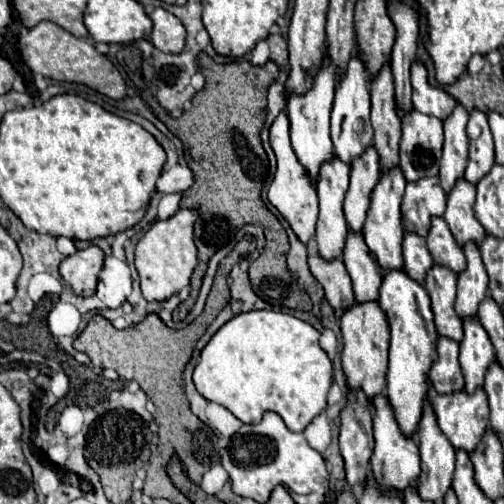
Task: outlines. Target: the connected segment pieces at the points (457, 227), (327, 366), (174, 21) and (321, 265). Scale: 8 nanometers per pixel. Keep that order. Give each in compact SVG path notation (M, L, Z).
M464 177L456 181L452 191L448 193L448 207L444 211L444 219L460 245L474 241L480 243L486 235L484 227L474 215L474 199L476 199L476 185L468 183Z
M260 309L260 311L240 313L240 315L236 315L234 319L230 319L226 325L222 325L222 327L218 329L218 333L216 333L216 335L208 341L208 345L202 349L200 359L198 359L198 365L196 365L196 369L194 369L194 385L196 385L196 389L198 389L198 393L200 393L202 397L206 397L208 401L214 401L214 403L226 407L226 409L228 409L234 417L238 417L242 423L258 423L266 411L274 411L274 413L278 413L278 415L284 419L284 423L286 423L286 427L288 427L290 431L304 431L306 425L308 425L320 411L324 411L324 407L326 407L326 395L328 395L328 389L330 389L330 385L332 385L332 361L328 359L326 351L318 345L318 337L320 337L320 333L318 333L310 323L300 321L300 319L296 319L294 315L288 315L288 313L282 313L282 311Z
M156 7L150 13L150 19L154 23L154 29L150 35L154 47L164 53L180 53L186 41L186 29L180 23L180 19L170 11L166 11L164 7Z
M308 255L308 265L312 275L322 283L328 303L340 317L348 307L352 307L354 301L350 275L344 267L344 261L340 257L328 261L322 255Z

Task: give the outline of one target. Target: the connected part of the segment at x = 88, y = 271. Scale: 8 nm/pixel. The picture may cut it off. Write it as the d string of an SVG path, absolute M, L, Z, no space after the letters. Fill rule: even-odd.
M92 245L88 249L76 251L74 255L66 257L60 265L60 275L74 289L74 293L84 297L94 295L102 263L104 263L102 249Z

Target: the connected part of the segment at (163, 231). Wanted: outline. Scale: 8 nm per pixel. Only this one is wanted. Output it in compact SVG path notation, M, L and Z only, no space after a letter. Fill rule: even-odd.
M180 209L174 217L166 221L156 221L150 231L136 245L136 269L140 275L142 295L148 301L166 301L176 295L182 287L190 285L190 277L194 267L198 265L196 259L196 245L194 245L194 221L198 213L194 209Z

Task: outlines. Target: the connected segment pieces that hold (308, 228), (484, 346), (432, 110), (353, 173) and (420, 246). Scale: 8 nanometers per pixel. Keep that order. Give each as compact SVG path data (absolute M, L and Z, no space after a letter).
M280 111L278 117L274 119L272 127L270 127L270 145L272 145L274 153L276 153L278 169L276 169L272 185L268 187L268 199L284 215L284 219L290 223L292 231L298 235L298 239L302 243L308 243L314 237L314 231L316 231L318 195L316 195L316 187L312 183L312 177L308 175L304 165L296 159L296 153L292 151L292 145L290 145L290 123L288 123L286 111Z
M478 315L464 319L464 339L460 341L460 367L466 379L466 391L482 387L488 365L494 359L494 347Z
M420 61L412 63L412 105L416 111L420 113L428 113L434 115L438 119L446 119L454 107L456 107L456 99L446 93L440 87L432 87L428 83L428 71Z
M370 145L360 157L356 157L350 165L350 187L344 199L344 215L348 227L360 231L366 219L366 211L370 205L370 193L380 177L380 157Z
M404 233L402 243L402 255L404 255L404 269L406 273L416 279L418 283L424 281L426 271L432 267L434 259L426 247L426 239L416 233Z

